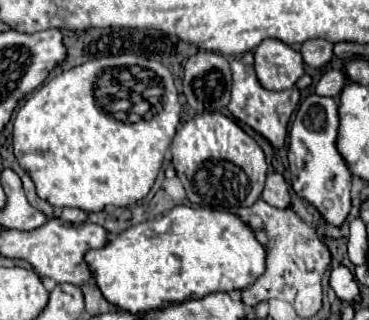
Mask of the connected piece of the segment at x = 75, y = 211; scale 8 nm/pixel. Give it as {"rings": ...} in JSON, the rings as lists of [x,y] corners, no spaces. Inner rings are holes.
{"rings":[[[63,208],[61,218],[63,218],[65,222],[71,222],[71,224],[81,224],[81,222],[87,220],[87,212],[83,212],[83,210],[79,210],[79,208]]]}

